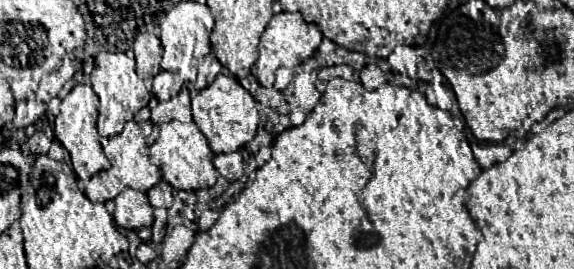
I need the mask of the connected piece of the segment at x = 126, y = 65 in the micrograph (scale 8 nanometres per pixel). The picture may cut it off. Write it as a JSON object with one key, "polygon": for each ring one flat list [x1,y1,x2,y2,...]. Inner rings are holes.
{"polygon":[[98,51,94,59,94,69,90,73,90,87,100,97,98,133,104,137,120,133,124,123,130,121,152,99,150,89,136,75,136,59,124,51]]}

